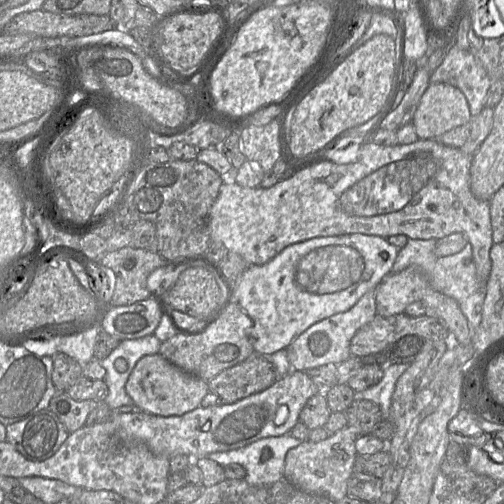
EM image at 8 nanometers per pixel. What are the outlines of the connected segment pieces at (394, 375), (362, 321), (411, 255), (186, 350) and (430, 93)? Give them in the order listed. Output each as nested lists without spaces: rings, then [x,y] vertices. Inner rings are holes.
[[[394,364],[384,369],[381,381],[362,392],[355,393],[355,400],[369,400],[379,405],[382,419],[389,419],[392,396],[399,377],[409,368],[410,364]]]
[[[375,290],[366,292],[349,310],[318,321],[300,334],[287,348],[288,360],[292,370],[305,371],[325,364],[340,364],[351,357],[350,341],[376,313]]]
[[[410,239],[407,244],[399,249],[398,255],[392,267],[397,273],[407,267],[419,267],[425,274],[429,284],[437,291],[453,298],[459,305],[462,313],[472,328],[478,328],[482,321],[482,307],[485,299],[485,288],[476,274],[476,267],[473,259],[472,246],[468,242],[465,247],[450,256],[438,257],[436,247],[439,239]]]
[[[232,302],[205,332],[194,336],[176,334],[161,343],[159,354],[181,370],[209,381],[255,353],[250,337],[251,328],[250,317],[238,303]]]
[[[430,83],[412,123],[419,139],[441,138],[445,132],[467,123],[472,113],[464,93],[449,83]]]

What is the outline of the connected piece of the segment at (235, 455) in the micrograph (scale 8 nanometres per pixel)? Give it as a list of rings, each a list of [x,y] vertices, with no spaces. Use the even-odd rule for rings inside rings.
[[[285,434],[262,438],[239,449],[214,452],[207,458],[221,466],[237,463],[245,468],[244,479],[248,484],[267,485],[283,478],[287,452],[301,443],[290,434]]]

